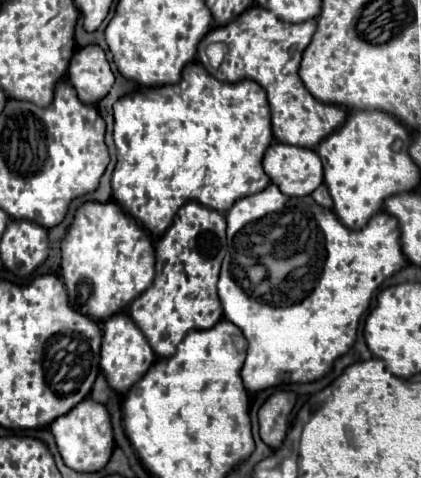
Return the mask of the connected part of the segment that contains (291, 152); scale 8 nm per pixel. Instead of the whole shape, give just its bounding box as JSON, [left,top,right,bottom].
[264,142,322,196]

